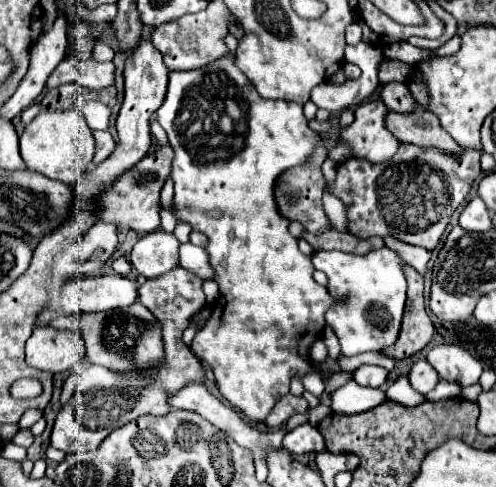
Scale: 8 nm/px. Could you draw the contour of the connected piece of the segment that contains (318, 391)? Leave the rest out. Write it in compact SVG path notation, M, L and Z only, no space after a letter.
M313 372L307 374L302 379L305 390L311 392L313 395L319 397L324 392L324 381L321 378L321 372Z

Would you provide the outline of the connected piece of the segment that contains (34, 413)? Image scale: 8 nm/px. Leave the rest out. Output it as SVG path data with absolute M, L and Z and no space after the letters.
M28 410L20 418L18 426L20 429L30 429L42 416L43 412L39 410Z

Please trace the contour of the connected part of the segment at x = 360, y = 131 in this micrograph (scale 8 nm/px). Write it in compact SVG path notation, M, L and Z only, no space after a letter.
M379 98L363 102L355 108L355 120L351 126L341 128L341 144L349 144L353 156L365 158L369 162L389 160L397 148L399 140L385 128L385 104Z

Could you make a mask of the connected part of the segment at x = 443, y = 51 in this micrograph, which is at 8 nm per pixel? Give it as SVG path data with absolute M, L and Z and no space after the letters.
M455 35L451 40L445 43L440 48L434 50L435 54L439 57L455 54L461 47L461 37Z

